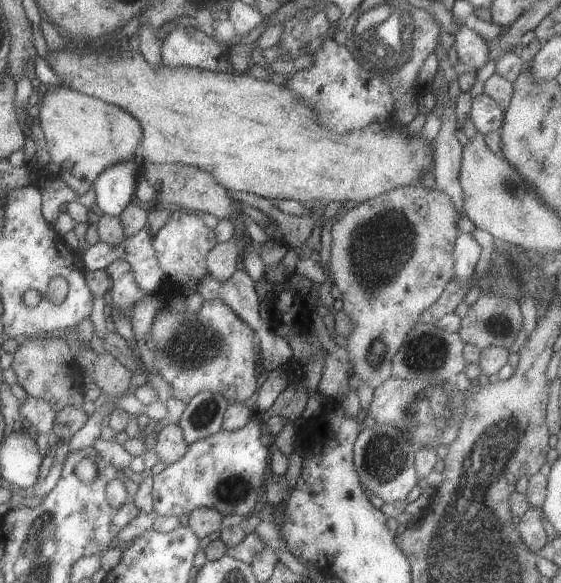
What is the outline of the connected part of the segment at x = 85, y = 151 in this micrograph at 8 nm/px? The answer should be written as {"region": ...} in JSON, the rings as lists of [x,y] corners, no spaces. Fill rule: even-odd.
{"region":[[[64,85],[43,94],[39,105],[40,126],[51,160],[74,177],[92,184],[108,166],[130,158],[141,159],[143,125],[123,107]]]}

